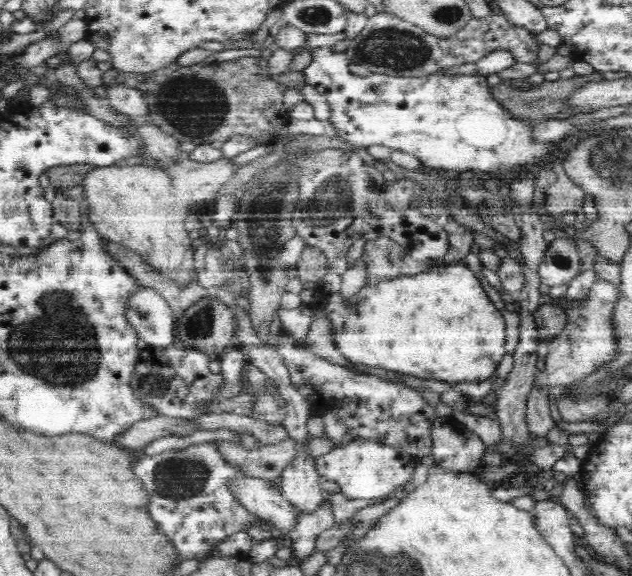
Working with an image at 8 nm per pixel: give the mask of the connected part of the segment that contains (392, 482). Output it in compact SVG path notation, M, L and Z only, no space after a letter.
M353 439L345 445L333 447L316 461L318 472L341 487L341 493L351 499L370 499L376 502L384 499L400 485L413 479L418 458L403 453L387 444L375 443L369 440Z

